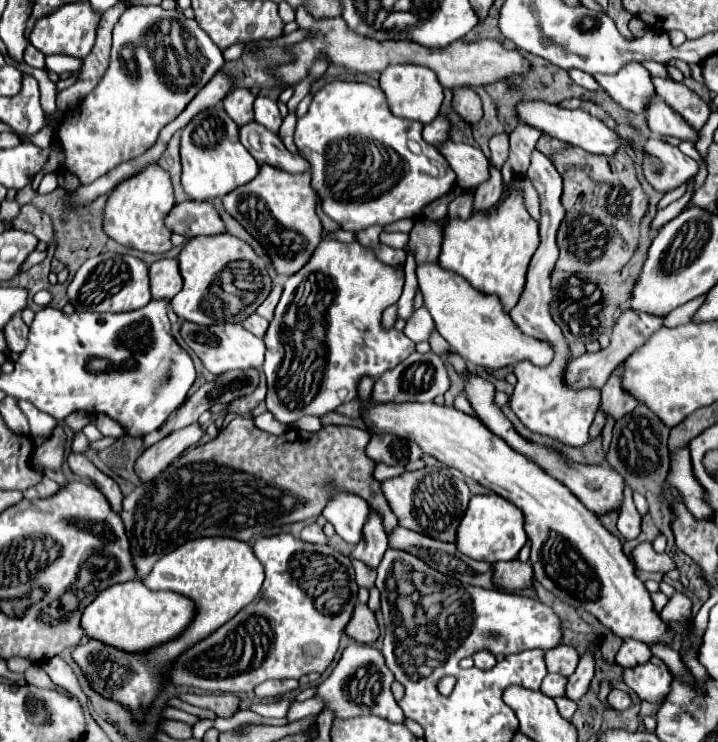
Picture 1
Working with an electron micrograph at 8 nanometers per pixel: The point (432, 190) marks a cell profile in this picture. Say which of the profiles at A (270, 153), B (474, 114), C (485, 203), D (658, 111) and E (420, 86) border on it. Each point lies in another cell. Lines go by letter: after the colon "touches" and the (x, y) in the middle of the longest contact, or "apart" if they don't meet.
A: touches (306, 159)
B: apart
C: apart
D: apart
E: touches (393, 113)

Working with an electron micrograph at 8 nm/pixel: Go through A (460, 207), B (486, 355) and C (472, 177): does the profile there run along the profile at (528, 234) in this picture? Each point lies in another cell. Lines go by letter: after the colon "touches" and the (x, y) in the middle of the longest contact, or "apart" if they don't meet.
A: touches (460, 218)
B: touches (474, 287)
C: apart

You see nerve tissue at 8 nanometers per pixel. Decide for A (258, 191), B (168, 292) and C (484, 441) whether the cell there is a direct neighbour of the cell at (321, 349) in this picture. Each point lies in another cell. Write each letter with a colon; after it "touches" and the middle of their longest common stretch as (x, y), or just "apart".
A: touches (308, 260)
B: apart
C: touches (360, 378)

